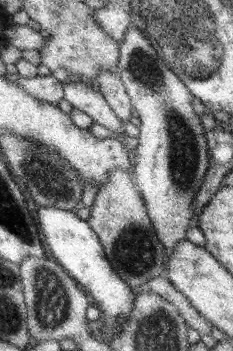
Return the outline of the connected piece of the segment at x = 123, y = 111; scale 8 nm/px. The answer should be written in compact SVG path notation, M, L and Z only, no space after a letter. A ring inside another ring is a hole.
M103 71L97 81L96 88L103 94L116 116L121 118L122 121L129 121L130 110L132 110L133 106L119 74L117 72Z

